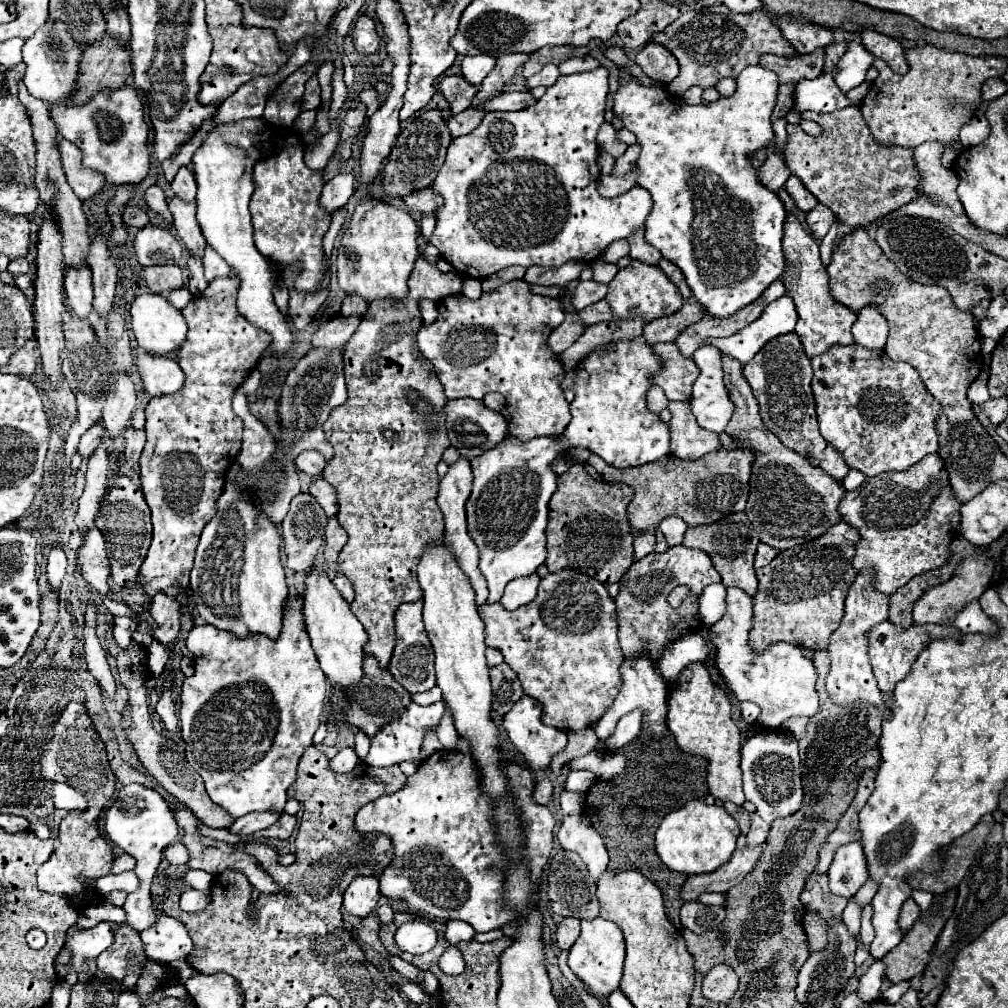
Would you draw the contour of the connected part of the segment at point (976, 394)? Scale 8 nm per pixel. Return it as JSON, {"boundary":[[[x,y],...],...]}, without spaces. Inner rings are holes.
{"boundary":[[[976,379],[970,389],[968,389],[968,399],[974,403],[974,405],[982,405],[984,401],[990,399],[990,393],[988,393],[988,387],[986,387],[986,379]]]}

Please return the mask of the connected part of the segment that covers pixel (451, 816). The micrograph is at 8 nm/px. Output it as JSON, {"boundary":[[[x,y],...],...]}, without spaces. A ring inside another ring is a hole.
{"boundary":[[[442,749],[422,761],[418,771],[408,777],[406,787],[392,795],[364,805],[356,815],[360,833],[386,833],[394,843],[394,859],[380,877],[380,893],[388,899],[404,899],[408,911],[432,919],[460,919],[476,933],[486,933],[512,923],[518,915],[504,909],[504,867],[508,857],[502,853],[496,829],[492,799],[482,791],[474,759],[460,751]]]}

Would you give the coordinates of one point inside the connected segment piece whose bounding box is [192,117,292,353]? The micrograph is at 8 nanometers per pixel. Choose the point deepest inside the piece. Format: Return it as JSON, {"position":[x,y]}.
{"position":[223,164]}

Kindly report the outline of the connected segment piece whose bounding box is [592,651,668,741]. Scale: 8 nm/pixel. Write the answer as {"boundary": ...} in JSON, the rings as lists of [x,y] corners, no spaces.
{"boundary":[[[642,651],[636,657],[624,657],[624,661],[622,661],[622,685],[620,685],[620,693],[618,693],[616,701],[606,711],[608,713],[608,721],[606,721],[606,715],[602,715],[602,719],[598,723],[594,723],[592,729],[596,731],[598,739],[604,741],[608,735],[612,735],[612,731],[614,731],[617,722],[624,713],[632,711],[632,709],[644,709],[642,725],[648,727],[654,737],[662,737],[662,735],[666,735],[666,729],[668,729],[666,727],[666,713],[668,713],[666,695],[668,695],[666,683],[660,679],[660,675],[656,675],[652,659],[650,659],[650,655],[646,651]]]}

